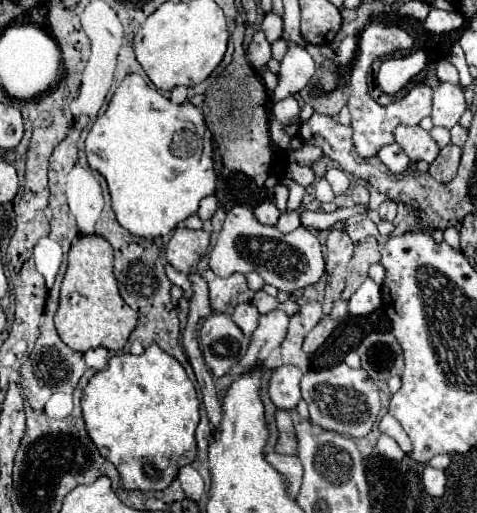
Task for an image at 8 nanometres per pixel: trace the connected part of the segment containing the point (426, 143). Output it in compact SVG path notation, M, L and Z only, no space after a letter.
M399 125L395 129L393 137L411 161L433 163L437 153L439 153L439 145L435 143L435 139L425 129L421 129L419 125L415 125L415 127Z

